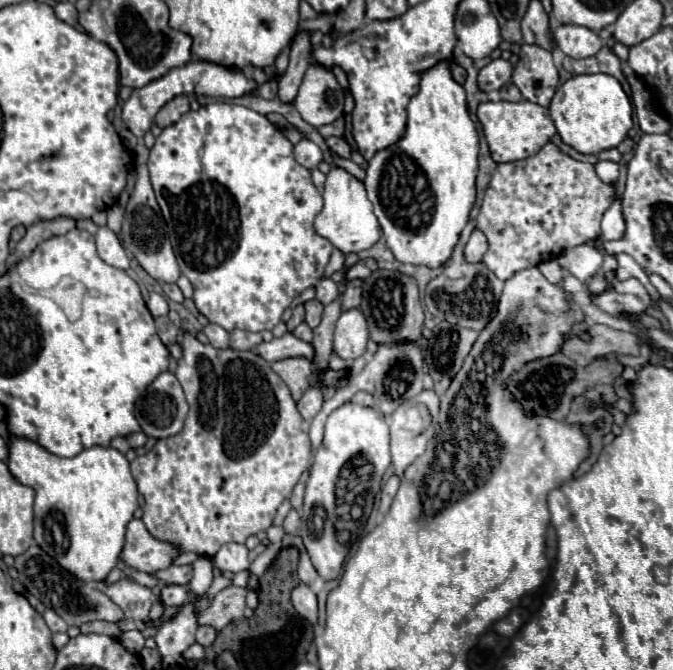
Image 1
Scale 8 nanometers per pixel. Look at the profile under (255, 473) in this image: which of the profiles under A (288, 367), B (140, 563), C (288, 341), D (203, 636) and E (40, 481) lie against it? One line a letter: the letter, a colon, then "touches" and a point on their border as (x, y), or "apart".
A: touches (283, 381)
B: touches (159, 538)
C: touches (262, 357)
D: apart
E: touches (133, 479)

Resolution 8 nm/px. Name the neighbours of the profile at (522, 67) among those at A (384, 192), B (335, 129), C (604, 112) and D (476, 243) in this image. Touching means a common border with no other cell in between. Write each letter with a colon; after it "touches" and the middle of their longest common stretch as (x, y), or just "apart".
A: apart
B: apart
C: touches (553, 96)
D: apart

